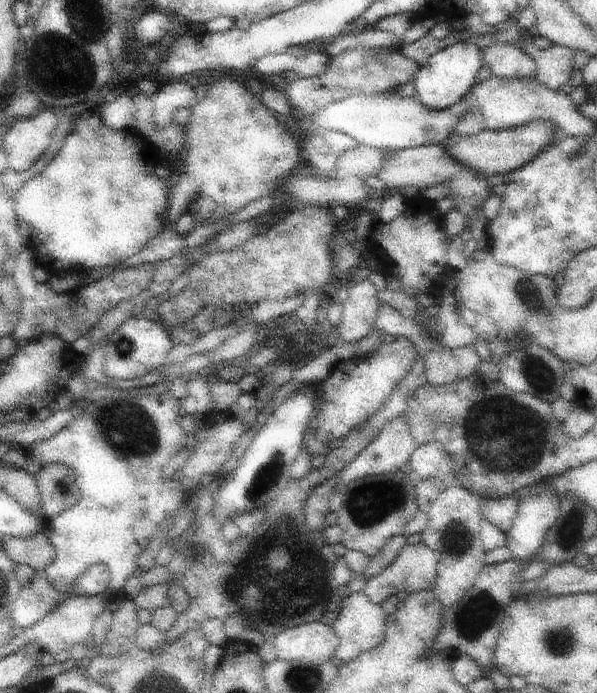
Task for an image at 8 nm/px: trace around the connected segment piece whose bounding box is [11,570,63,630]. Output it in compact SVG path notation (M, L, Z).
M45 570L35 572L35 580L29 586L21 588L21 592L13 602L11 614L13 614L15 626L23 630L31 628L39 620L43 620L43 616L51 612L61 598L63 596L47 582Z

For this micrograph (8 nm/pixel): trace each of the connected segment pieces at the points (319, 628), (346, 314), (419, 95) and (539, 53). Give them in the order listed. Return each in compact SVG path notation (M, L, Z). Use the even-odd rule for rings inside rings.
M309 622L279 632L273 638L275 654L289 662L313 662L325 664L333 662L339 646L339 638L333 628L325 622Z
M361 280L351 290L347 300L343 302L343 314L337 328L341 342L357 342L363 336L377 330L375 320L379 316L379 308L383 306L379 298L379 290L369 282Z
M455 42L453 46L447 46L419 66L419 74L411 82L415 88L415 98L429 110L449 110L451 106L463 102L465 94L473 90L479 68L483 68L483 50L479 48L479 44Z
M525 30L521 32L517 48L535 62L535 76L547 88L567 92L567 82L571 78L571 72L575 70L575 52L571 48L553 44L547 50L541 50L537 48L537 44L533 44L533 38Z

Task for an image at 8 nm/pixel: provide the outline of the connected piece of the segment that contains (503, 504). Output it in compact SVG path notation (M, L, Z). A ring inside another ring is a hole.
M519 494L497 498L497 500L481 500L481 514L485 520L489 520L493 526L499 526L505 534L515 524L519 512Z

